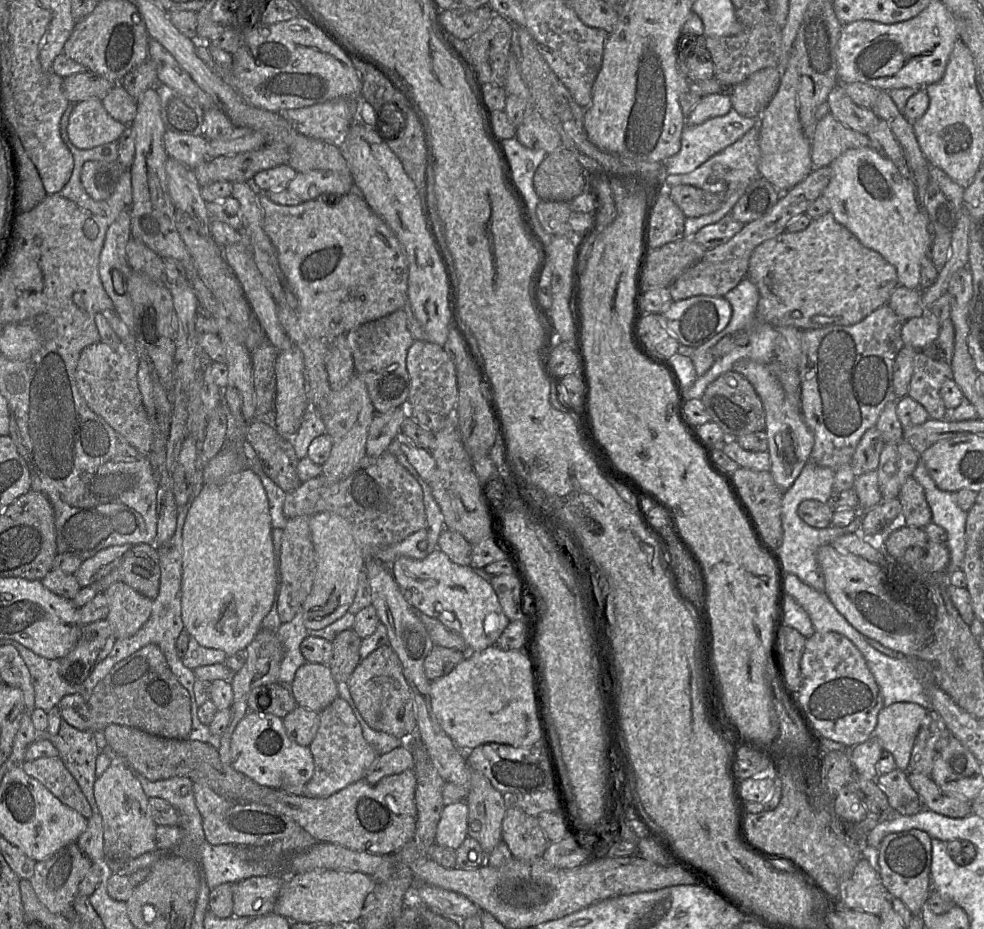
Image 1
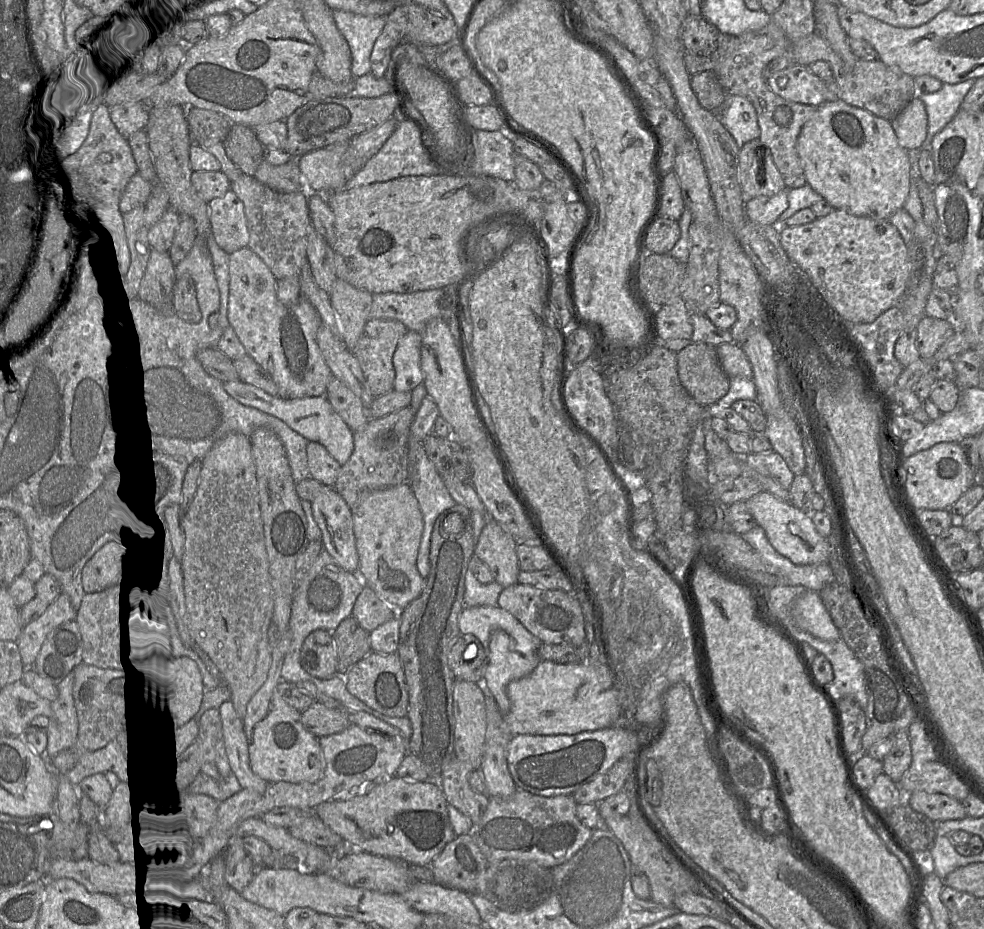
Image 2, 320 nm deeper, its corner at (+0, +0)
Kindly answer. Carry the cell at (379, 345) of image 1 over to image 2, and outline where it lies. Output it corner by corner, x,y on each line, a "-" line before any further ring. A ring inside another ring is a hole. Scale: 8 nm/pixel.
371,319
365,325
363,334
354,349
354,355
359,362
370,392
375,398
394,391
396,374
393,355
399,340
407,331
408,328
397,320

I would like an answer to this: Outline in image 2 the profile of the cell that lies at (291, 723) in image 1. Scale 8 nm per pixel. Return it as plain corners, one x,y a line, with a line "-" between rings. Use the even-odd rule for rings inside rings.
313,702
301,712
301,723
317,738
340,733
351,725
343,711
329,708
319,702

